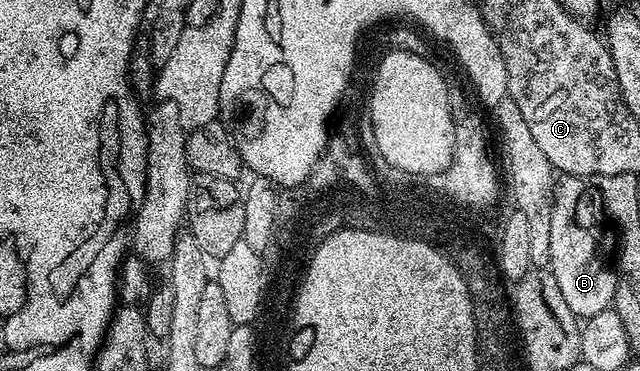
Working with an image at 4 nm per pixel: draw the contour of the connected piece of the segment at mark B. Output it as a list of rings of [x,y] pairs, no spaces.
[[[580,175],[557,176],[550,207],[550,268],[554,279],[558,279],[558,288],[562,291],[562,299],[566,299],[566,307],[570,307],[577,319],[587,319],[598,315],[598,311],[612,308],[618,284],[617,274],[612,274],[600,258],[595,235],[583,229],[576,218],[576,208],[584,197],[584,181],[585,178]]]

